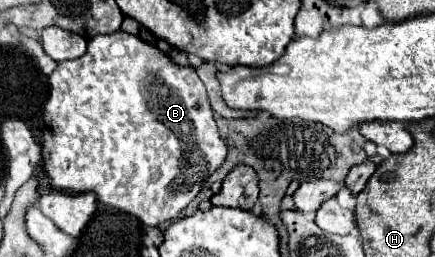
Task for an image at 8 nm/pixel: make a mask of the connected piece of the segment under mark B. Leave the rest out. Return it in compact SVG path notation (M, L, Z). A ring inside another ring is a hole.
M122 29L108 33L108 35L96 35L88 39L88 49L82 57L72 59L72 61L62 61L50 75L50 97L48 103L44 105L42 131L42 161L43 170L48 173L50 183L54 189L70 191L70 193L84 193L84 191L94 191L98 201L110 207L116 207L120 211L126 211L134 217L138 217L144 225L160 225L164 221L172 221L180 215L182 209L200 193L204 181L224 163L226 159L226 145L218 133L214 113L208 103L208 93L200 77L196 75L194 67L184 67L174 63L166 53L162 53L156 45L146 43L144 39L126 33Z

